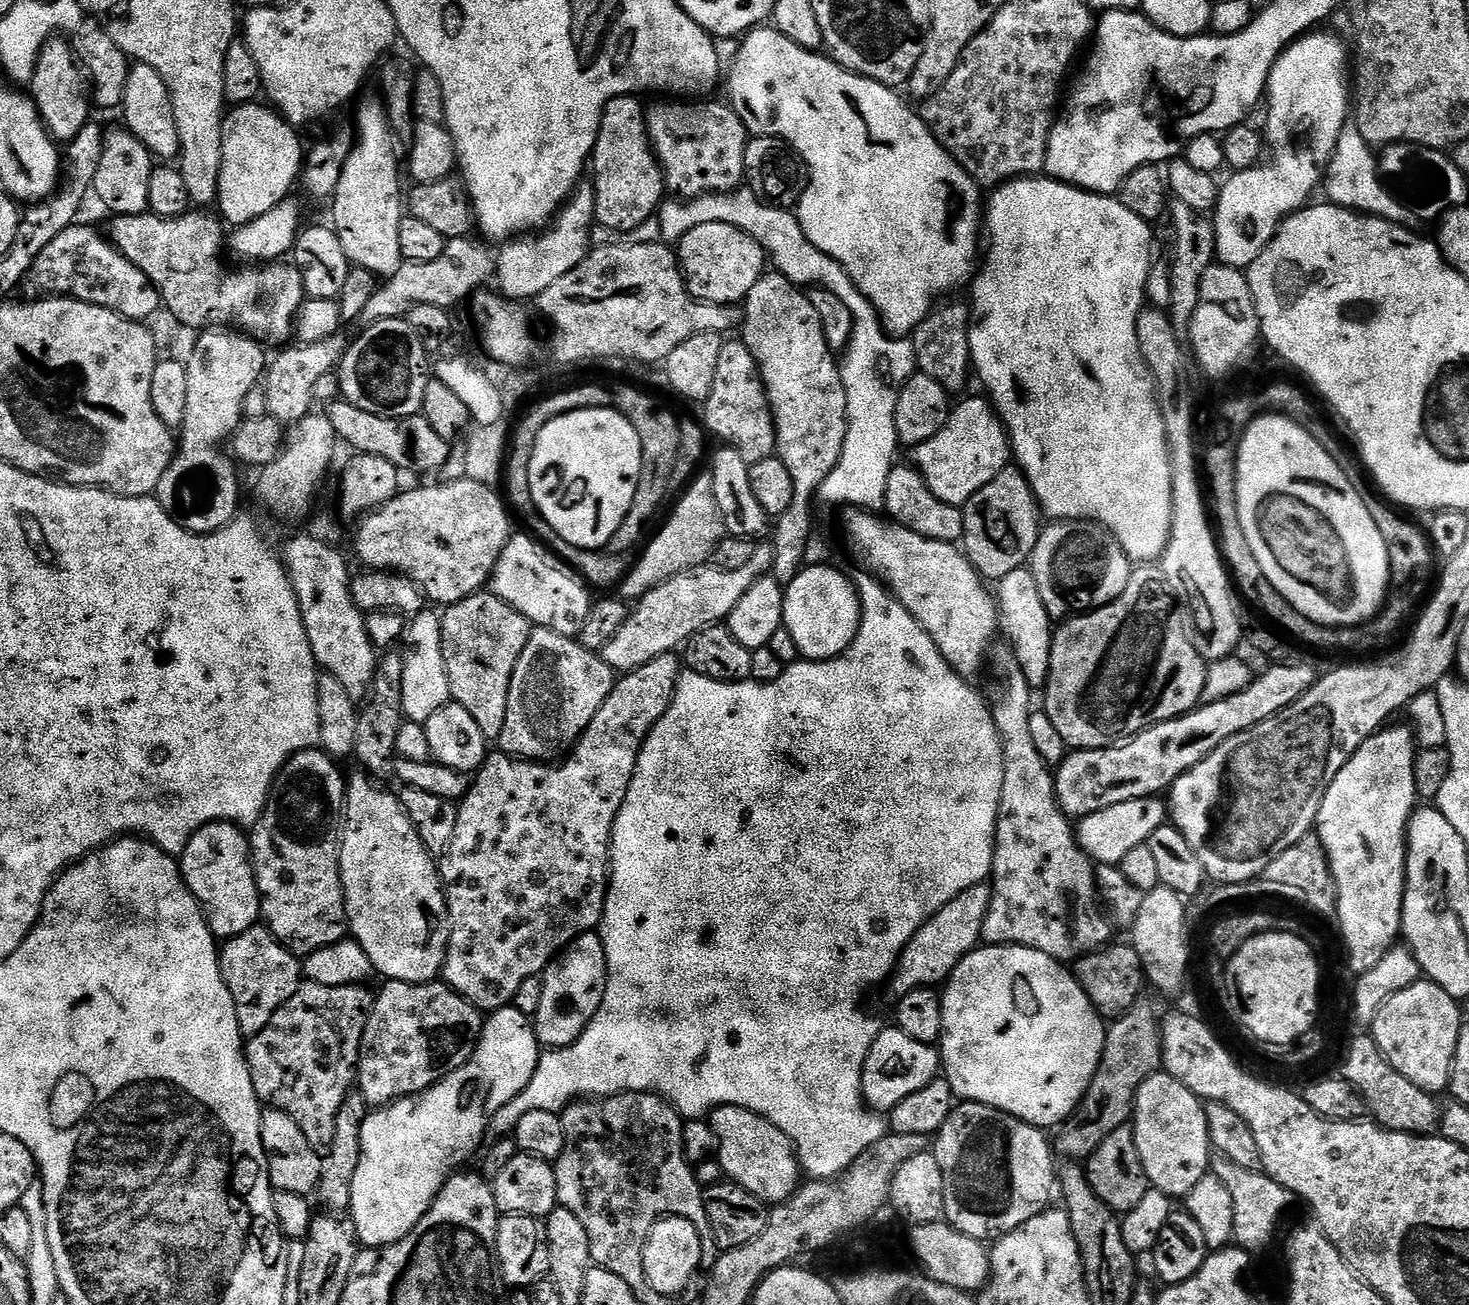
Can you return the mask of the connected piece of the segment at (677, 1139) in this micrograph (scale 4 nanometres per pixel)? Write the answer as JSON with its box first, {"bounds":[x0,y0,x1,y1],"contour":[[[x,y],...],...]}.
{"bounds":[554,1092,708,1288],"contour":[[[626,1092],[618,1096],[581,1098],[564,1109],[562,1119],[566,1146],[554,1162],[559,1207],[578,1214],[578,1222],[586,1226],[593,1265],[618,1274],[631,1288],[644,1284],[640,1280],[640,1244],[644,1244],[644,1232],[657,1227],[665,1216],[693,1220],[701,1226],[708,1223],[701,1184],[696,1180],[693,1165],[684,1157],[685,1117],[659,1095]]]}

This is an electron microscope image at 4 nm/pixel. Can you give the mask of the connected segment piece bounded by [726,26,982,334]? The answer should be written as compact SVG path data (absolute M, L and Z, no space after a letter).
M772 26L753 28L743 37L742 43L744 45L736 52L732 73L729 76L727 73L726 76L729 96L727 99L753 137L779 136L804 161L810 179L804 190L804 197L798 205L800 229L804 231L806 238L810 238L810 242L819 252L826 254L835 264L841 264L844 273L852 279L856 289L876 307L876 315L889 333L911 334L932 311L934 302L947 297L944 296L947 292L958 291L964 283L965 287L973 279L974 269L978 264L976 243L979 242L980 236L982 240L982 196L980 200L982 189L980 185L935 140L930 129L924 124L923 115L919 111L912 112L913 105L899 91L887 88L884 84L874 82L865 76L855 76L853 72L847 72L843 66L835 64L827 55L790 42L790 38L786 38Z

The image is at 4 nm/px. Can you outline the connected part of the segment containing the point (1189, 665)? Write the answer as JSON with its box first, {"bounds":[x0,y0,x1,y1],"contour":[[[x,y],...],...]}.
{"bounds":[1042,566,1209,749],"contour":[[[1140,566],[1114,602],[1092,612],[1073,615],[1055,629],[1042,708],[1069,749],[1111,748],[1155,724],[1185,716],[1201,703],[1209,665],[1194,643],[1189,625],[1184,625],[1172,609],[1177,604],[1159,571],[1152,566]]]}

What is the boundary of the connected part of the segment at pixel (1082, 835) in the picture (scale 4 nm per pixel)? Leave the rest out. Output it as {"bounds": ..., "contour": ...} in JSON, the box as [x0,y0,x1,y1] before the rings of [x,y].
{"bounds":[1074,798,1166,866],"contour":[[[1145,798],[1118,802],[1118,806],[1106,806],[1106,810],[1098,810],[1094,814],[1083,817],[1075,825],[1074,831],[1080,851],[1089,860],[1097,865],[1118,866],[1122,862],[1122,858],[1126,858],[1126,854],[1130,854],[1130,850],[1145,847],[1159,833],[1156,831],[1163,824],[1166,824],[1165,801],[1160,798]]]}

